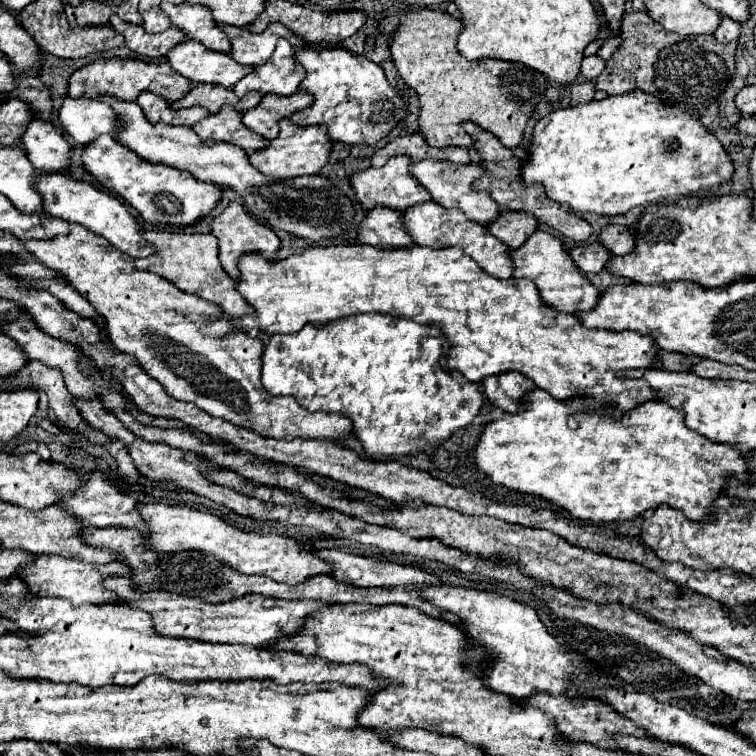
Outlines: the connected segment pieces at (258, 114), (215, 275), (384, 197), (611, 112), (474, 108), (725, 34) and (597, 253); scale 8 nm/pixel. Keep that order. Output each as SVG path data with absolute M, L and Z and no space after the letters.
M301 90L291 96L267 94L255 108L243 112L243 124L269 140L277 136L279 118L287 118L293 112L307 108L311 102L313 102L313 96Z
M145 230L145 240L155 246L149 258L137 258L135 268L153 272L173 282L179 290L205 298L217 304L227 316L243 316L249 312L241 294L237 294L233 280L225 274L217 258L217 238L213 234L187 234L187 232L155 232Z
M393 156L381 168L367 168L367 170L361 170L361 172L353 174L349 184L355 190L357 202L367 210L375 208L375 206L385 206L385 208L403 212L409 206L415 206L415 204L421 204L421 202L429 200L429 192L419 182L415 182L415 178L409 174L409 170L407 170L409 162L411 160L405 158L405 156Z
M643 90L559 108L543 116L533 128L529 154L521 162L521 182L525 186L543 184L551 200L569 206L577 214L595 212L605 216L625 214L645 202L675 202L687 194L719 188L729 182L731 174L733 162L725 148L697 118L663 104Z
M429 8L407 10L393 32L391 60L399 78L419 98L419 132L429 146L471 146L473 140L461 128L461 122L469 120L495 134L507 148L519 146L525 124L547 88L545 76L507 60L467 62L455 48L459 32L459 18Z
M723 16L713 36L715 36L717 42L721 42L721 44L731 42L731 40L737 40L737 38L741 36L741 24L737 24L737 22L733 22L731 18L725 18L725 16Z
M599 242L575 246L569 250L569 256L581 272L601 272L605 262L611 258L611 254Z

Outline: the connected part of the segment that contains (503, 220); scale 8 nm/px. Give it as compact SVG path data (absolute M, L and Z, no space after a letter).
M501 212L491 224L487 224L489 232L497 236L505 246L517 248L521 246L537 228L537 220L533 214L523 214L523 212Z

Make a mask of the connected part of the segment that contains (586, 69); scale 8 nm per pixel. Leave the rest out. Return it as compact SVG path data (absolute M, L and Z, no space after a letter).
M597 56L583 58L583 64L581 64L581 76L587 78L587 80L595 80L595 78L601 74L603 64L605 64L605 60L601 60L601 58L597 58Z

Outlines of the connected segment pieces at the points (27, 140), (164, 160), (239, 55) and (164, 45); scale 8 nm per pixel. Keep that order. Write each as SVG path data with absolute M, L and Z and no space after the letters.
M33 118L19 142L25 148L25 154L35 170L65 172L69 168L71 146L63 140L63 134L51 122Z
M101 94L97 98L111 106L111 110L121 120L121 130L115 132L119 144L129 146L139 158L147 162L165 164L177 170L189 170L195 178L203 182L213 182L217 186L229 186L237 190L245 206L253 216L267 220L273 228L291 232L295 236L309 238L313 242L339 236L347 230L349 220L353 218L353 200L339 192L329 180L321 176L305 176L305 178L269 178L253 168L247 160L247 152L223 142L203 142L191 128L187 126L171 126L171 124L149 124L143 110L137 102L127 102L119 98L111 98L109 94Z
M269 24L265 32L261 34L253 34L247 28L237 28L237 26L221 26L219 28L229 36L231 40L231 52L229 56L239 62L239 64L247 64L247 66L257 66L257 64L265 64L269 60L269 56L275 50L277 38L287 38L293 46L301 48L305 46L299 38L293 38L293 34L289 34L289 30L285 30L285 26L277 26L277 24Z
M115 14L111 18L111 26L119 34L123 34L127 48L131 48L133 52L137 52L145 58L163 58L173 46L177 46L177 42L185 40L185 34L181 34L181 30L177 30L177 28L167 28L165 32L149 34L141 26L127 24Z

